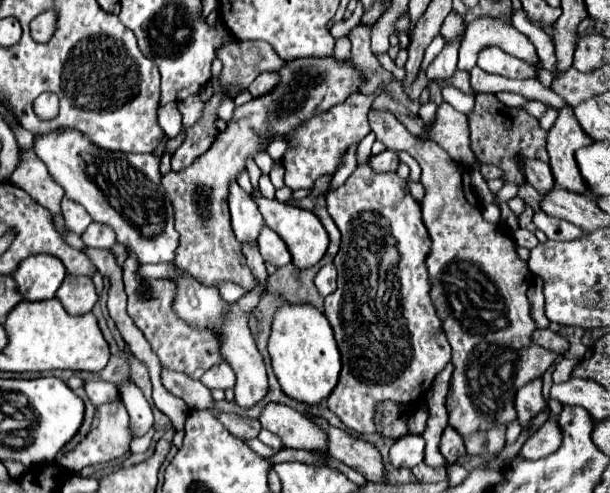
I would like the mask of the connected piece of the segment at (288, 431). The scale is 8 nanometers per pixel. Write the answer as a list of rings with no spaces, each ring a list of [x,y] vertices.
[[[267,403],[259,415],[259,423],[261,427],[279,435],[285,447],[325,451],[325,433],[317,425],[313,425],[305,415],[297,413],[285,403]]]

